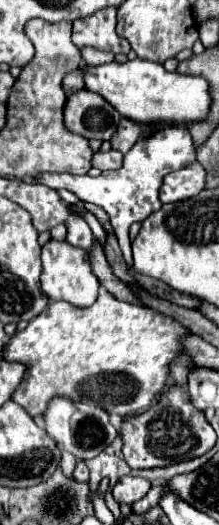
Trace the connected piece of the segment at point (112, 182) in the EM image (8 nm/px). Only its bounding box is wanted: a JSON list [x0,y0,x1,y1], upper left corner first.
[36,124,196,266]

